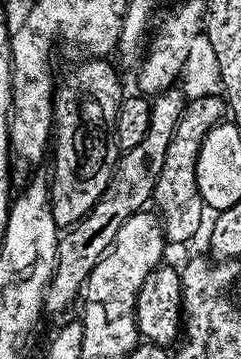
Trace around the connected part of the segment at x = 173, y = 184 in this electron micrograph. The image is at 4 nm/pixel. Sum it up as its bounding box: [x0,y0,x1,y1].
[154,95,225,244]

